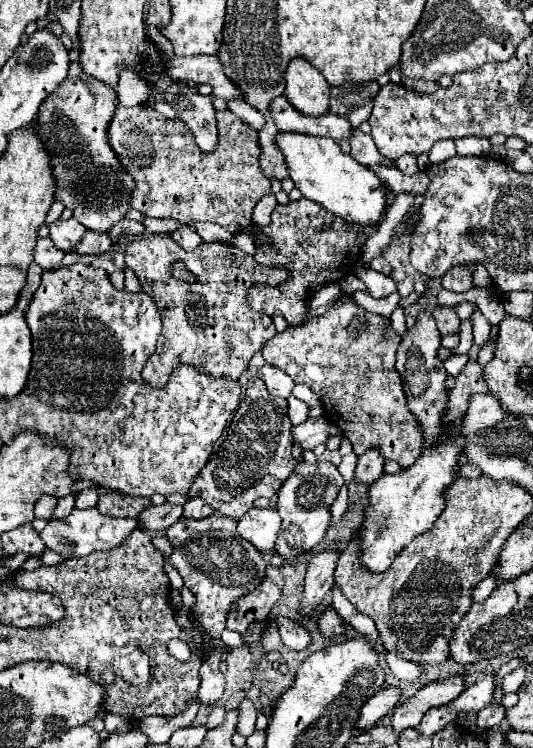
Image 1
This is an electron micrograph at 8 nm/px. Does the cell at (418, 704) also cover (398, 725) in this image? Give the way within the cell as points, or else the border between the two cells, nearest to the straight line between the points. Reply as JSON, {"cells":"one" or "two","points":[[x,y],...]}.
{"cells":"one","points":[[411,717]]}

